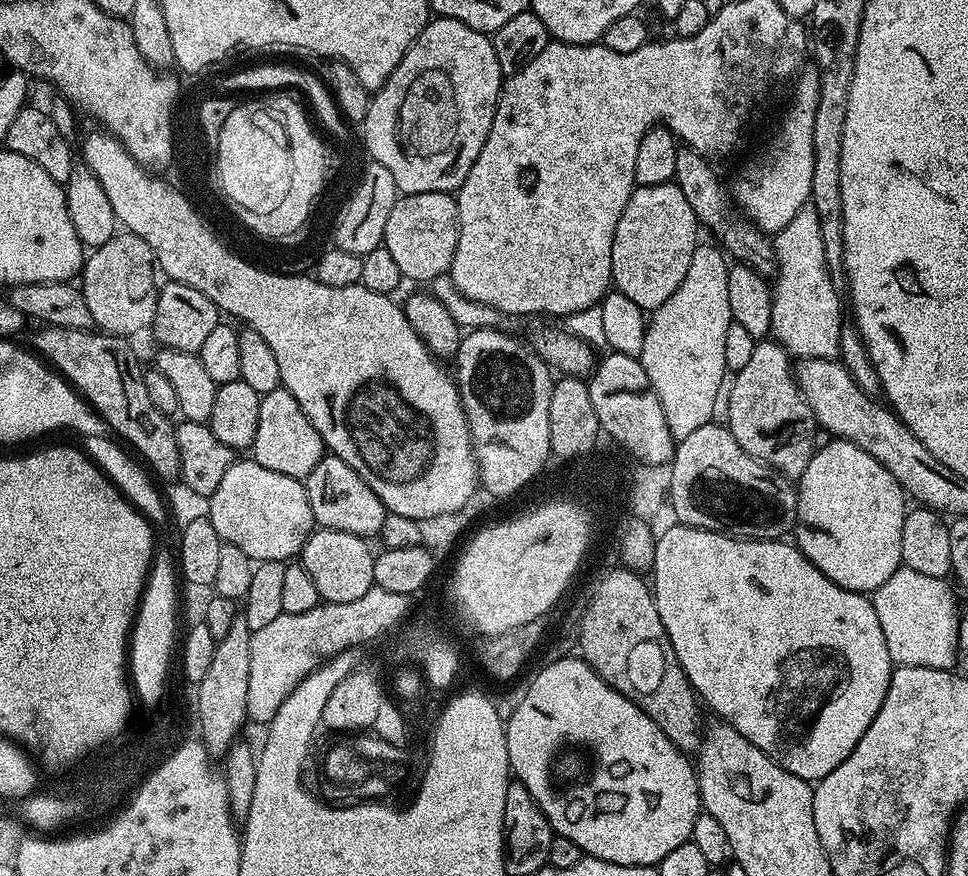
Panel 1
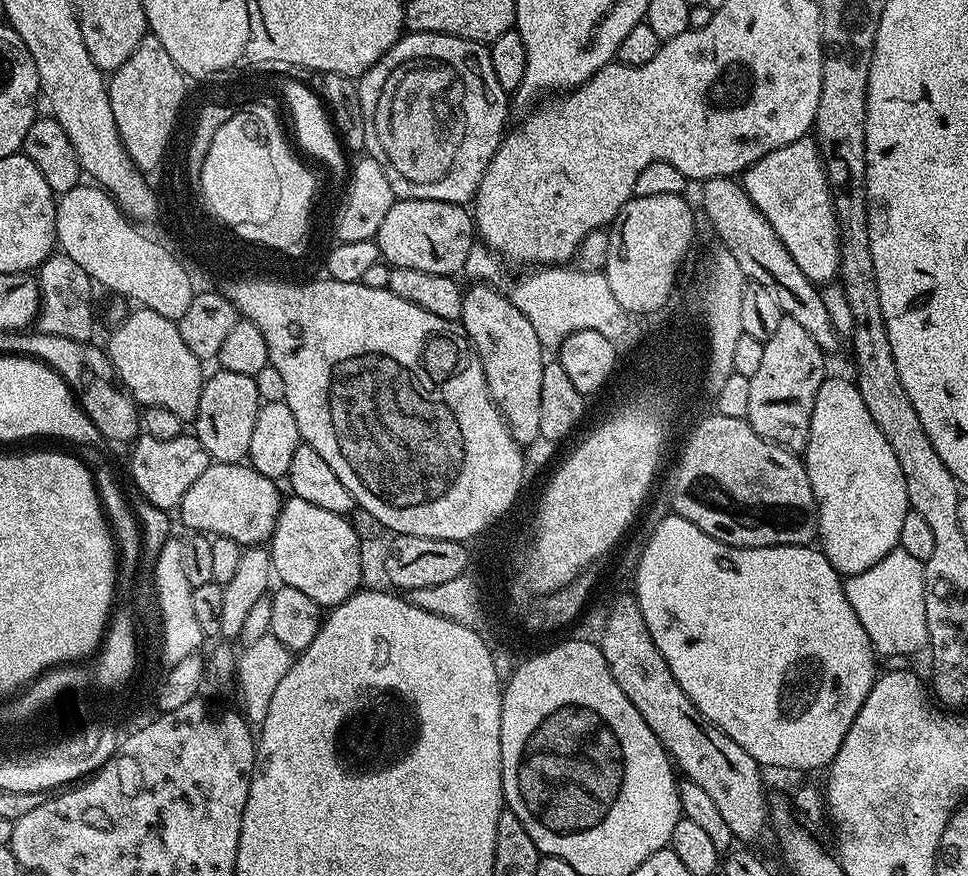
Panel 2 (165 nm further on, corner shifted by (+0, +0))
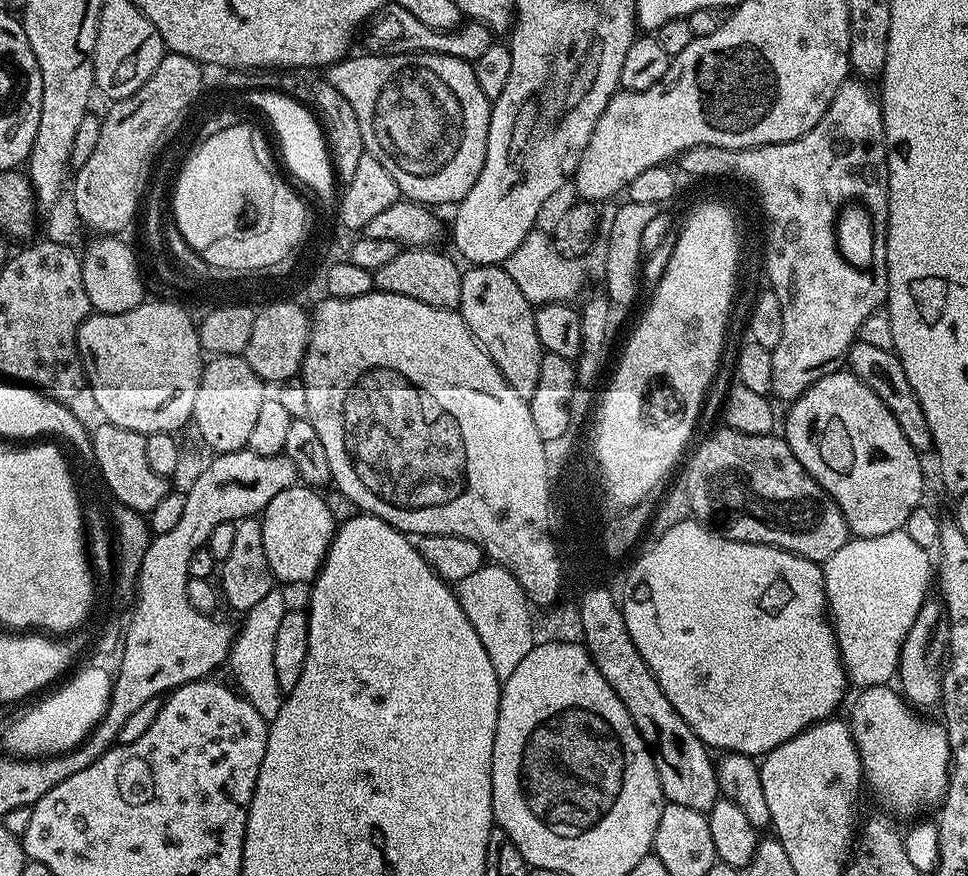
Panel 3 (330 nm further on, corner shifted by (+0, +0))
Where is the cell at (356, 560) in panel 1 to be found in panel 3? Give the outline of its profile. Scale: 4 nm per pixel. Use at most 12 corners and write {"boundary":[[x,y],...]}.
{"boundary":[[315,487],[264,507],[262,546],[273,577],[307,585],[337,527]]}

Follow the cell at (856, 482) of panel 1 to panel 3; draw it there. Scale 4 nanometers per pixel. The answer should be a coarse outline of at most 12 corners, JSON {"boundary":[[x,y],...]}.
{"boundary":[[851,371],[791,401],[782,439],[853,537],[901,531],[921,457]]}

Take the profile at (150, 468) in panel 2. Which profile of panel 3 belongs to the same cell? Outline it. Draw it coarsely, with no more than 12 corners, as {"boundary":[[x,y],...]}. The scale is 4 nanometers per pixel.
{"boundary":[[100,422],[92,460],[111,499],[150,514],[170,484],[142,433]]}

